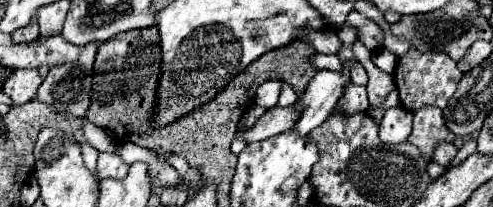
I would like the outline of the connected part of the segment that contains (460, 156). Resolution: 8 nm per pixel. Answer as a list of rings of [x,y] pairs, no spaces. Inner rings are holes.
[[[469,139],[469,141],[465,141],[465,145],[459,149],[459,153],[455,155],[455,159],[451,161],[451,165],[461,165],[471,153],[475,153],[477,151],[477,141],[475,139]]]

